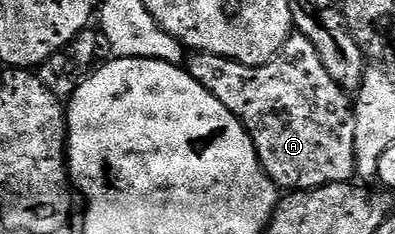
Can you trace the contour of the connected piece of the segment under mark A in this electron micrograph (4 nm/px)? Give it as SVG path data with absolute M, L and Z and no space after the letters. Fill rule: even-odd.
M309 50L302 51L293 59L290 55L279 53L274 58L269 59L264 65L259 67L239 67L237 65L222 65L218 72L215 73L210 68L211 60L201 53L191 54L190 68L188 74L195 83L201 83L206 88L207 92L213 98L218 100L218 105L221 110L237 117L239 123L245 129L246 134L249 135L252 144L252 151L258 154L258 159L262 162L262 167L266 170L266 175L278 187L286 187L287 192L293 193L295 191L314 191L318 187L327 187L333 183L350 183L356 175L356 168L354 165L354 128L351 120L348 118L348 103L346 107L346 99L343 88L335 83L334 78L326 72L326 66L322 63L322 58L316 53L311 53Z

